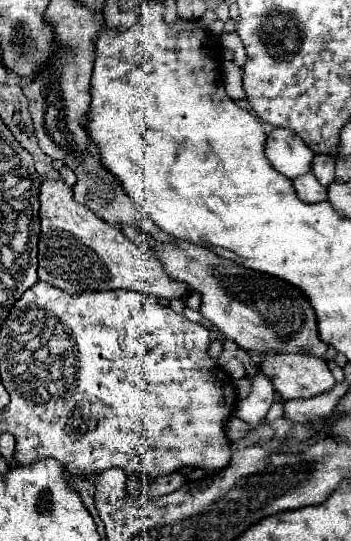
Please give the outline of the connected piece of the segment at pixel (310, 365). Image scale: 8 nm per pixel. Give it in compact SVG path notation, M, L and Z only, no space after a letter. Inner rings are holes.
M270 353L258 365L274 383L274 389L284 401L310 399L334 387L334 377L322 357Z

